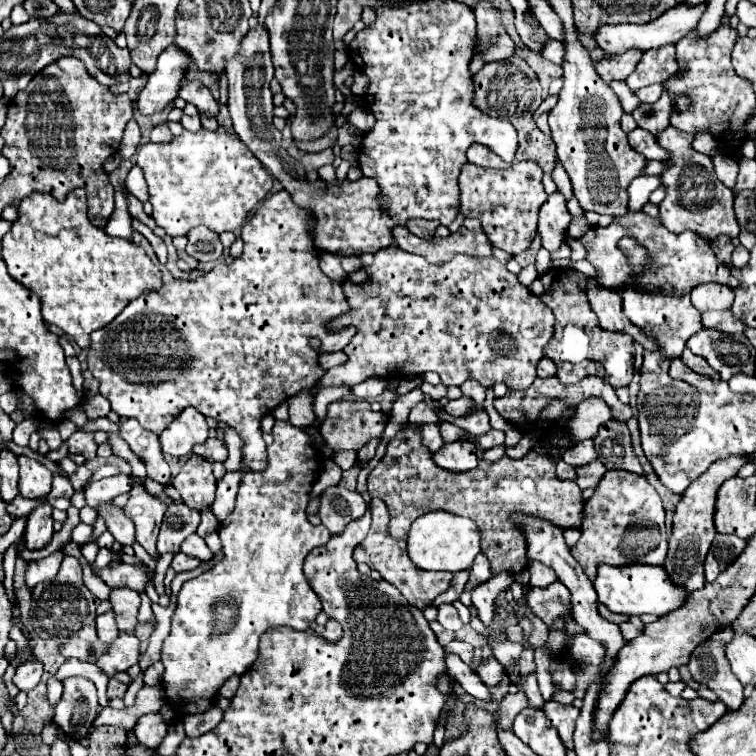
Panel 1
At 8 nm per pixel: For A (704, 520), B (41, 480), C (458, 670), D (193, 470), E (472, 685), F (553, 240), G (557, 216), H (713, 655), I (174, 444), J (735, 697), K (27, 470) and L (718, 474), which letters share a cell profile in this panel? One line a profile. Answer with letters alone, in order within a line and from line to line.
A L
B K
C E
D
F G
H J
I

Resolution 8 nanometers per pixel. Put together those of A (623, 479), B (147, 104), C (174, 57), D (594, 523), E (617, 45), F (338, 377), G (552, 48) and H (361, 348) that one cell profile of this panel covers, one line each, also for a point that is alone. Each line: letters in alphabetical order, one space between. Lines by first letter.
A D
B C
E
F H
G

